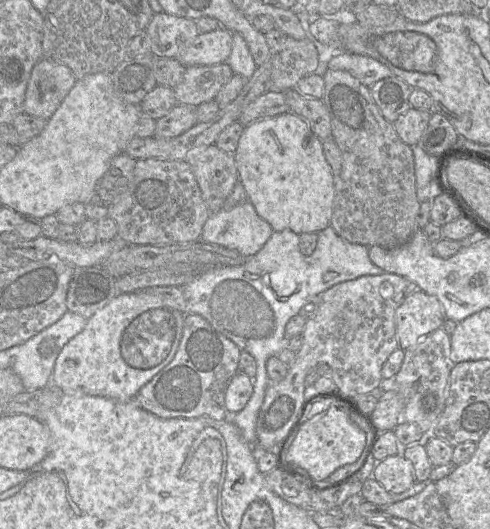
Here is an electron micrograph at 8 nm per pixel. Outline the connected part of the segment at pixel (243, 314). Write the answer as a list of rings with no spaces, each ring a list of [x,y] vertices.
[[[329,225],[327,228],[324,230],[320,231],[318,234],[318,241],[316,248],[314,252],[309,255],[305,256],[301,253],[299,249],[299,240],[300,236],[296,233],[294,233],[291,230],[283,230],[283,231],[274,231],[269,238],[269,240],[265,243],[265,245],[262,247],[262,249],[255,254],[252,257],[246,258],[245,263],[240,264],[240,265],[234,265],[234,266],[216,266],[212,268],[208,268],[205,270],[203,273],[198,275],[196,278],[194,278],[190,283],[184,285],[184,286],[177,286],[177,287],[182,287],[185,300],[186,300],[186,313],[187,314],[197,314],[202,316],[205,320],[209,322],[209,324],[219,333],[224,335],[226,338],[230,339],[232,342],[234,342],[240,350],[247,351],[250,353],[257,364],[257,372],[255,377],[253,378],[253,393],[245,405],[245,407],[240,410],[236,414],[229,414],[230,420],[238,427],[243,439],[250,445],[254,446],[256,444],[256,421],[257,417],[259,414],[259,410],[261,408],[261,405],[264,400],[265,392],[269,384],[269,377],[266,371],[266,362],[269,357],[278,355],[278,353],[283,349],[287,348],[287,342],[290,338],[286,338],[285,336],[285,327],[287,322],[295,315],[299,314],[300,309],[310,300],[312,299],[315,295],[317,294],[322,294],[324,291],[327,289],[331,288],[332,286],[356,279],[361,276],[366,276],[366,275],[379,275],[384,273],[384,270],[381,269],[380,267],[376,266],[369,258],[369,247],[361,244],[356,244],[356,243],[350,243],[346,241],[345,239],[341,238],[335,230]]]

